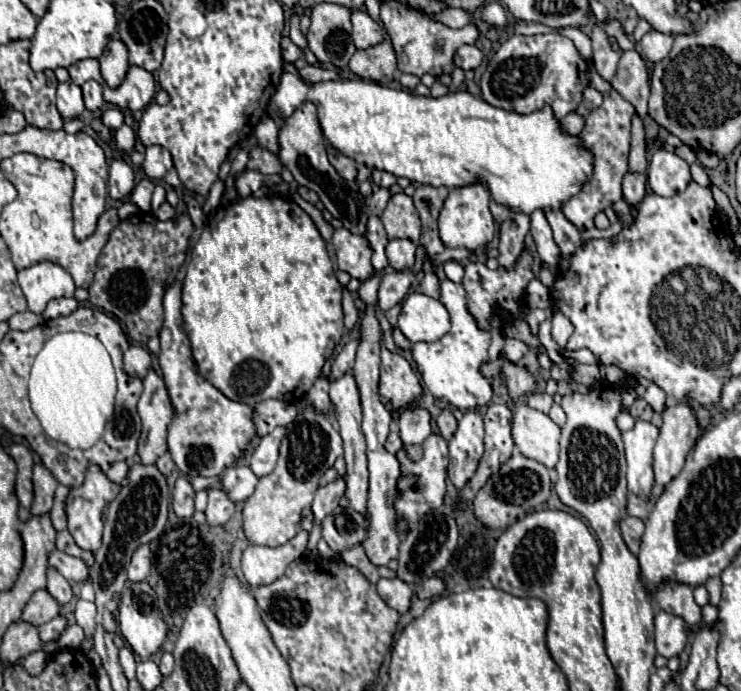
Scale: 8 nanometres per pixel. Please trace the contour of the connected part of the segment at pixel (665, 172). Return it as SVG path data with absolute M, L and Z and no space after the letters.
M656 149L652 153L646 175L650 189L656 195L664 195L664 197L684 191L686 185L692 181L688 163L676 153L670 153L666 149Z

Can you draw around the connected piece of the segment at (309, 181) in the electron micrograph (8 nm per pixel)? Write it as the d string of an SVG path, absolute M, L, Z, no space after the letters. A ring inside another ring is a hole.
M306 101L302 103L290 117L284 117L280 123L280 131L278 131L278 145L280 145L280 153L278 159L280 163L292 173L292 177L316 191L320 195L320 201L324 203L324 207L332 213L334 219L342 221L342 225L356 233L356 235L364 235L366 233L366 221L368 221L368 213L366 213L366 203L364 197L358 191L358 185L352 181L344 181L336 169L328 163L328 155L326 155L326 141L316 117L316 105Z

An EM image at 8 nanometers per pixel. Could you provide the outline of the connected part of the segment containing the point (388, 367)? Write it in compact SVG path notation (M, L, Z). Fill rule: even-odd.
M384 345L380 351L382 363L380 363L380 397L382 403L394 411L404 405L412 405L420 399L422 387L412 371L410 363L398 355L390 353Z

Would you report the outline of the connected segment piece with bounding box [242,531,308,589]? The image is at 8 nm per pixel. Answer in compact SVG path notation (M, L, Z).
M300 531L292 541L288 541L286 545L280 545L280 547L262 547L262 545L250 545L244 555L242 555L242 571L244 571L244 577L246 581L256 589L260 585L268 585L272 581L276 581L278 577L284 575L284 569L294 561L294 559L300 559L306 551L306 545L308 545L308 531Z

